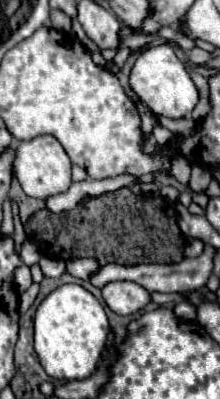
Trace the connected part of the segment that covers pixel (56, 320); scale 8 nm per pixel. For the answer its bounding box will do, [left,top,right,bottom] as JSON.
[34,283,108,381]

